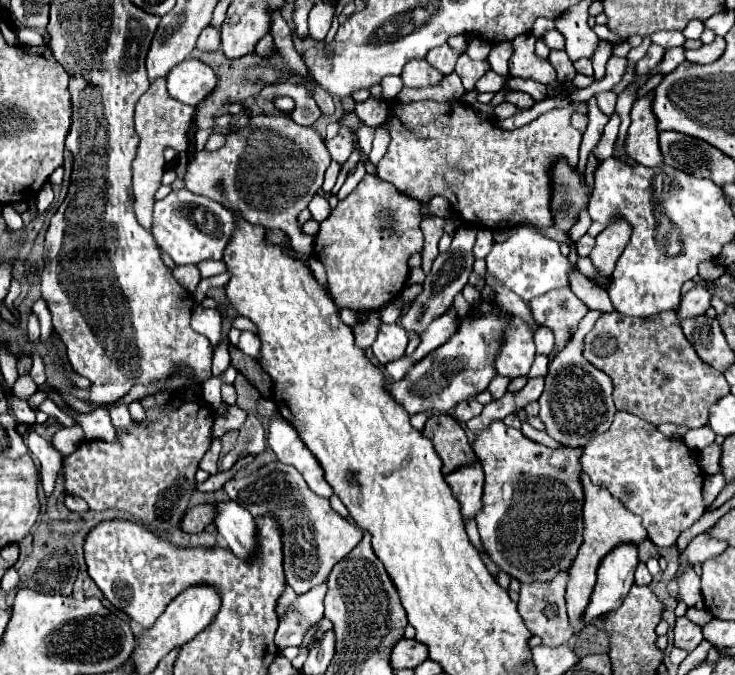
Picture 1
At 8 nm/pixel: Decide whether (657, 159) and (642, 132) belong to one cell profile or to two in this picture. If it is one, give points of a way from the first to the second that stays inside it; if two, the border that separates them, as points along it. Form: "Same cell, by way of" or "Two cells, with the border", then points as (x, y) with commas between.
Same cell, by way of (648, 146)

